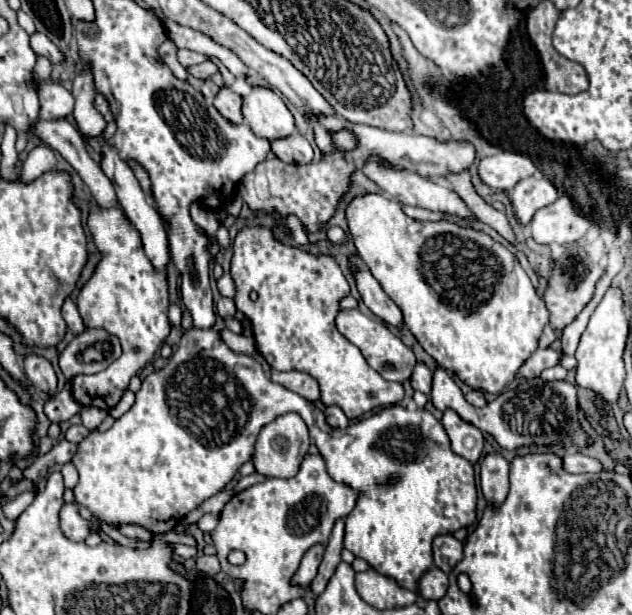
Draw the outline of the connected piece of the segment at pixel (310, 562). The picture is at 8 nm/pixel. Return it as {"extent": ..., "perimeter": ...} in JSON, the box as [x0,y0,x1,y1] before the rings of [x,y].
{"extent":[291,544,325,588],"perimeter":[[[317,544],[317,546],[311,546],[303,560],[301,560],[301,566],[297,568],[297,574],[293,574],[291,582],[293,586],[301,586],[301,588],[309,588],[311,580],[315,578],[317,574],[317,568],[319,568],[319,562],[321,562],[321,554],[323,554],[325,546],[323,544]]]}

